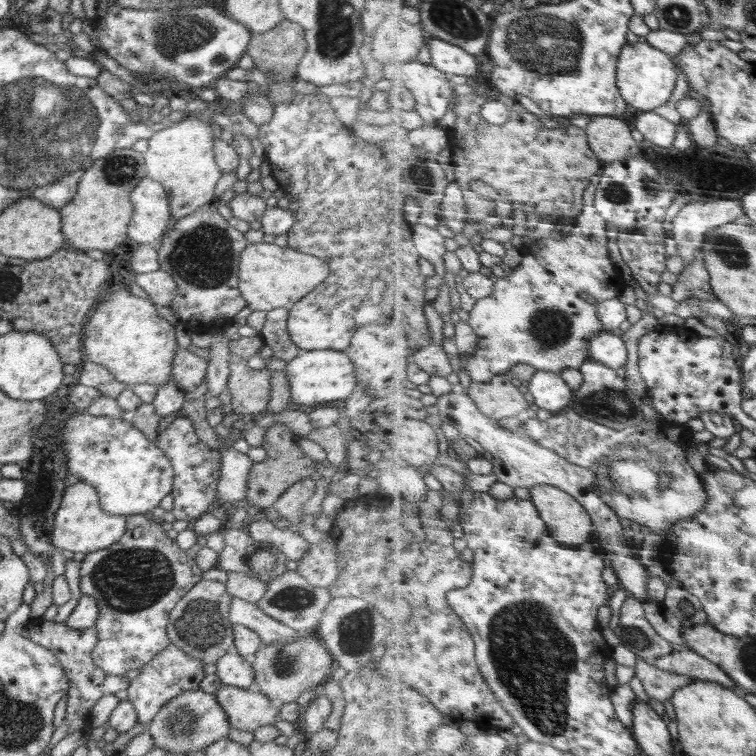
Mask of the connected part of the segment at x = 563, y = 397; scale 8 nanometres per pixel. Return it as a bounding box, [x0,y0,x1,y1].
[529,370,575,415]

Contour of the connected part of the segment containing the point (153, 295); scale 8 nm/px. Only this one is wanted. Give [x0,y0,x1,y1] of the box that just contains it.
[135,270,176,306]

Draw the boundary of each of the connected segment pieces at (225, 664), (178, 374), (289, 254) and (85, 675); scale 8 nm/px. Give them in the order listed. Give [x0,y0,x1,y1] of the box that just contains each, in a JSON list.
[[216,654,255,689],[172,347,207,392],[239,243,331,312],[22,618,130,734]]

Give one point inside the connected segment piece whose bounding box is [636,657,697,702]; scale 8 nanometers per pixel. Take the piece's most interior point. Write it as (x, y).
(660, 684)

